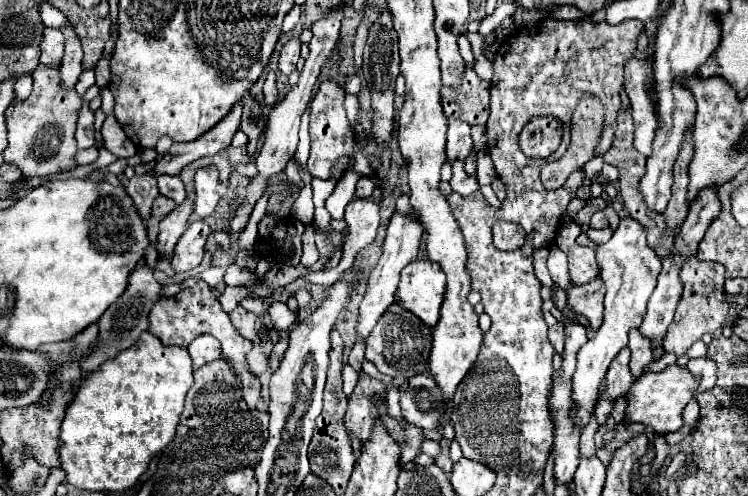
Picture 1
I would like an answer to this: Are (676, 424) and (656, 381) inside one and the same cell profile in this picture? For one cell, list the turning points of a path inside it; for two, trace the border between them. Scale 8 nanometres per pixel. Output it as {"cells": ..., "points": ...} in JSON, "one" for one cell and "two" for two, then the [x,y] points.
{"cells":"one","points":[[668,403]]}

